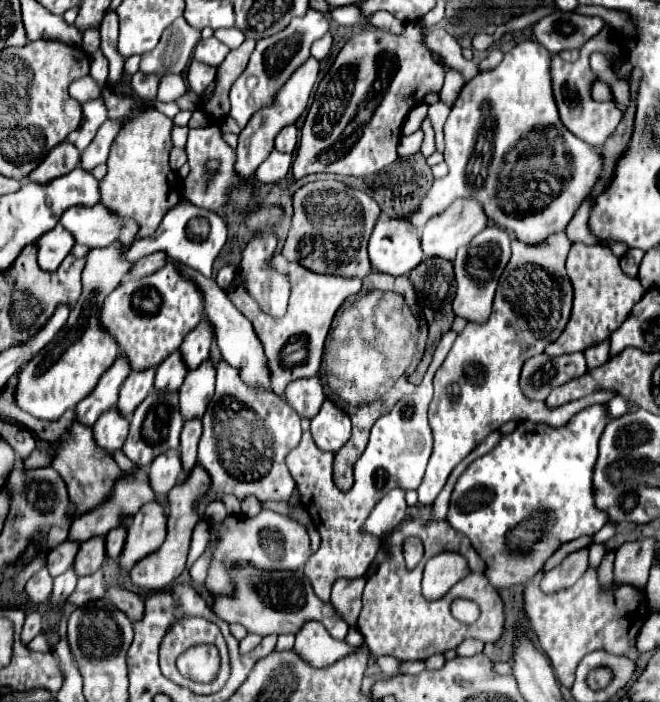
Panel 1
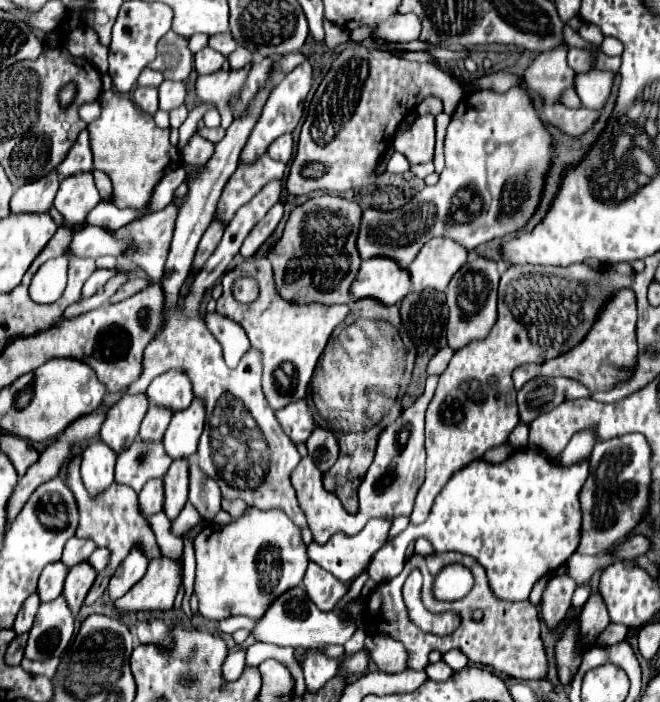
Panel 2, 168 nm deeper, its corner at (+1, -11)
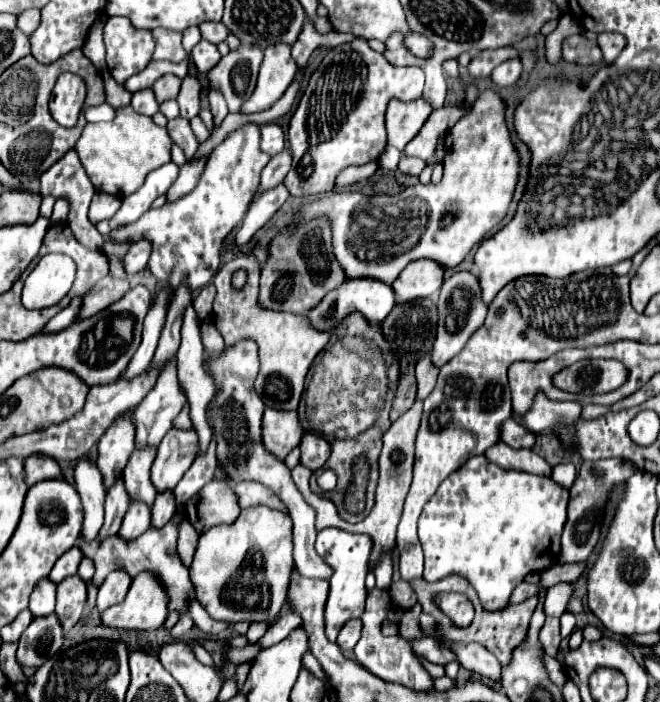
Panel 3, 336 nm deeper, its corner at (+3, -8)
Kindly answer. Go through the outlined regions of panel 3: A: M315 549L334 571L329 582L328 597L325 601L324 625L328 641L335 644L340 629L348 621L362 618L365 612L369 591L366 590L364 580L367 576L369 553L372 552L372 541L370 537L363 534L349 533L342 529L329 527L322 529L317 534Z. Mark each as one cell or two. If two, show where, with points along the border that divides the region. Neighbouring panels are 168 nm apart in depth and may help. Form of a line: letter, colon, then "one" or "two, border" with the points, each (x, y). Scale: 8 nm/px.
A: one

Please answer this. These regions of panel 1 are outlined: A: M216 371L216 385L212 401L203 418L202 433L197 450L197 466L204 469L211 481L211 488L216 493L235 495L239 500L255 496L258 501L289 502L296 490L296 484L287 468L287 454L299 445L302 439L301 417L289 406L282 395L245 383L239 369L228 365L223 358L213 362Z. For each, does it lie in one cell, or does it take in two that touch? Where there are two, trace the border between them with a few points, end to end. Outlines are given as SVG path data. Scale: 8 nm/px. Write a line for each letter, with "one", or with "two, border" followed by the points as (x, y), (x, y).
A: one

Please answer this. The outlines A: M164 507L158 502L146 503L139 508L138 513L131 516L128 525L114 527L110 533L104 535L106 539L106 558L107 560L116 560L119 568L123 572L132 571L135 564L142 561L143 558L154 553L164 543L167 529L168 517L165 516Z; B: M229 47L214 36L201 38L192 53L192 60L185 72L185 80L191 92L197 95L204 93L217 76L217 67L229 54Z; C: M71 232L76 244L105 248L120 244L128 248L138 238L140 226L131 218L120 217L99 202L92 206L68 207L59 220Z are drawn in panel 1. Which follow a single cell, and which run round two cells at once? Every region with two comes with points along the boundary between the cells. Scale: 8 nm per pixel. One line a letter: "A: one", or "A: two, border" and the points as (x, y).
A: two, border (126, 525), (124, 544), (116, 560)
B: two, border (192, 58), (206, 64), (211, 64), (215, 68)
C: one

